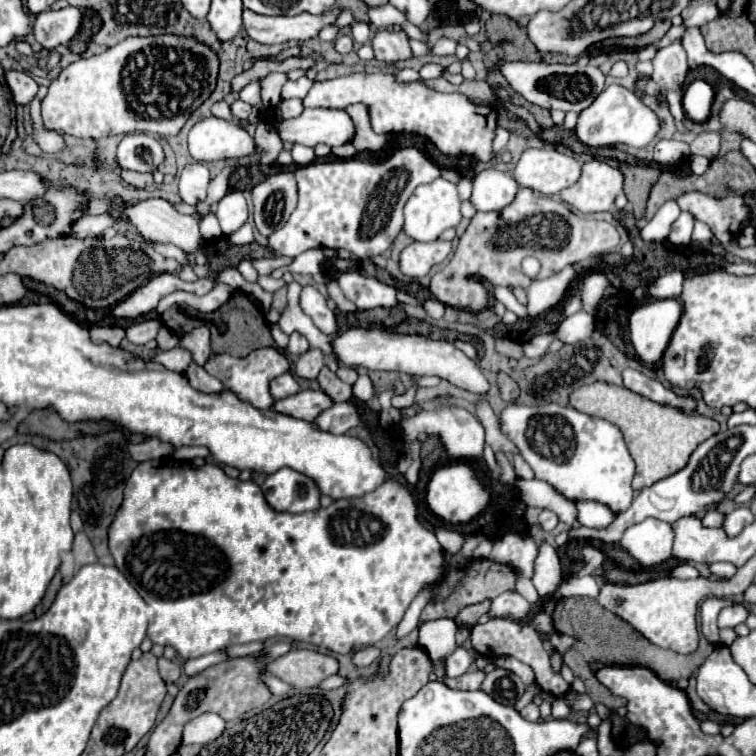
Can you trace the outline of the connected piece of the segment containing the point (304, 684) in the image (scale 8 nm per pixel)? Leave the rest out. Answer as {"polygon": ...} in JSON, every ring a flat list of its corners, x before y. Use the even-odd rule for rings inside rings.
{"polygon":[[291,649,289,653,267,663,267,673,283,679,295,689,313,689,329,675,339,671,339,663,311,649]]}

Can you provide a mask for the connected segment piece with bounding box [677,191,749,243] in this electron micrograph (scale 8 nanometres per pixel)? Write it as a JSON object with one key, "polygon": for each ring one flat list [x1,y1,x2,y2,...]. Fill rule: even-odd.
{"polygon":[[689,191,677,199,681,211,689,211,697,221,711,227,719,243,729,243,749,215,749,207,741,195,727,191,723,197,711,197,701,191]]}

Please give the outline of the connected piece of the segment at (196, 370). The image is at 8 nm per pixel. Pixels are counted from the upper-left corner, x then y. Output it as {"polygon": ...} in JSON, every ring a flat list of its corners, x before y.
{"polygon":[[195,361,189,363,187,371,185,371,191,387,195,387,197,391,203,391,203,393,219,393,223,391,223,385,219,383,219,379,215,379,213,375,209,375,201,365,197,365]]}

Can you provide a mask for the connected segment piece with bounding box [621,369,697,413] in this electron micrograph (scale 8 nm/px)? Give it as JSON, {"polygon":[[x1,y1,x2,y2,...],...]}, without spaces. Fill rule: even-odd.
{"polygon":[[623,369,621,375,623,375,623,387,627,387,651,401,657,401,661,405,671,405,671,407,679,407,687,413,695,413,695,405,697,405,695,397,679,397,673,393,673,389,643,375,637,369]]}

